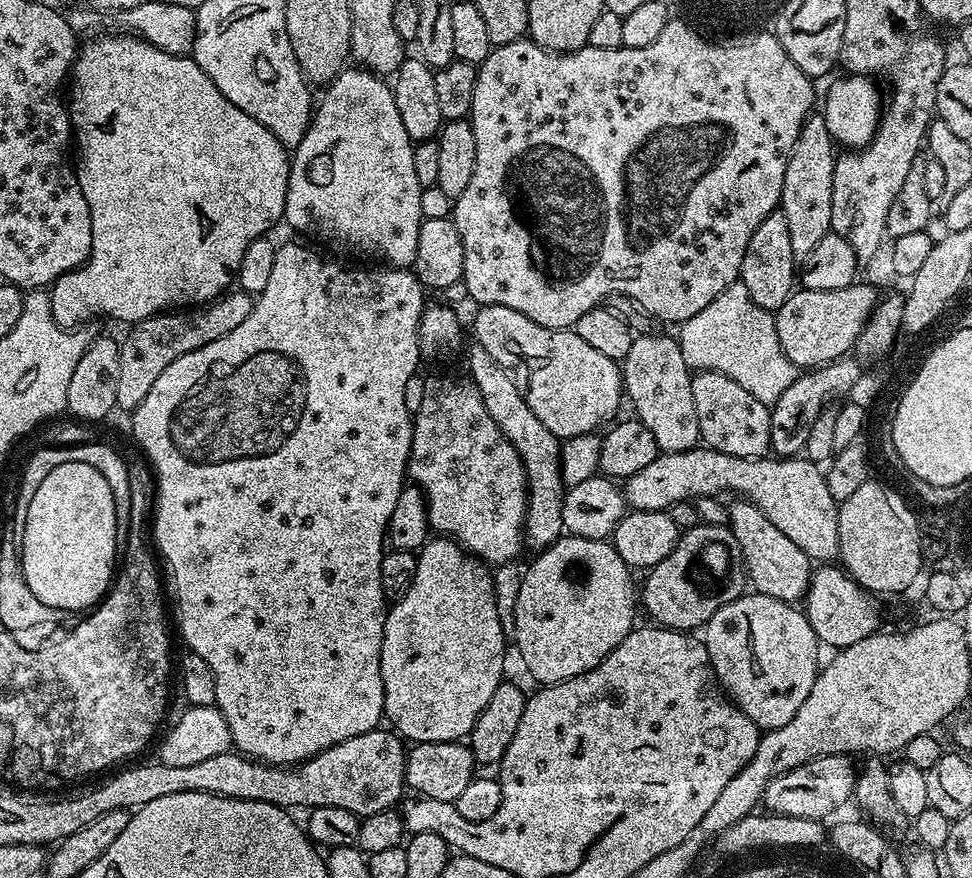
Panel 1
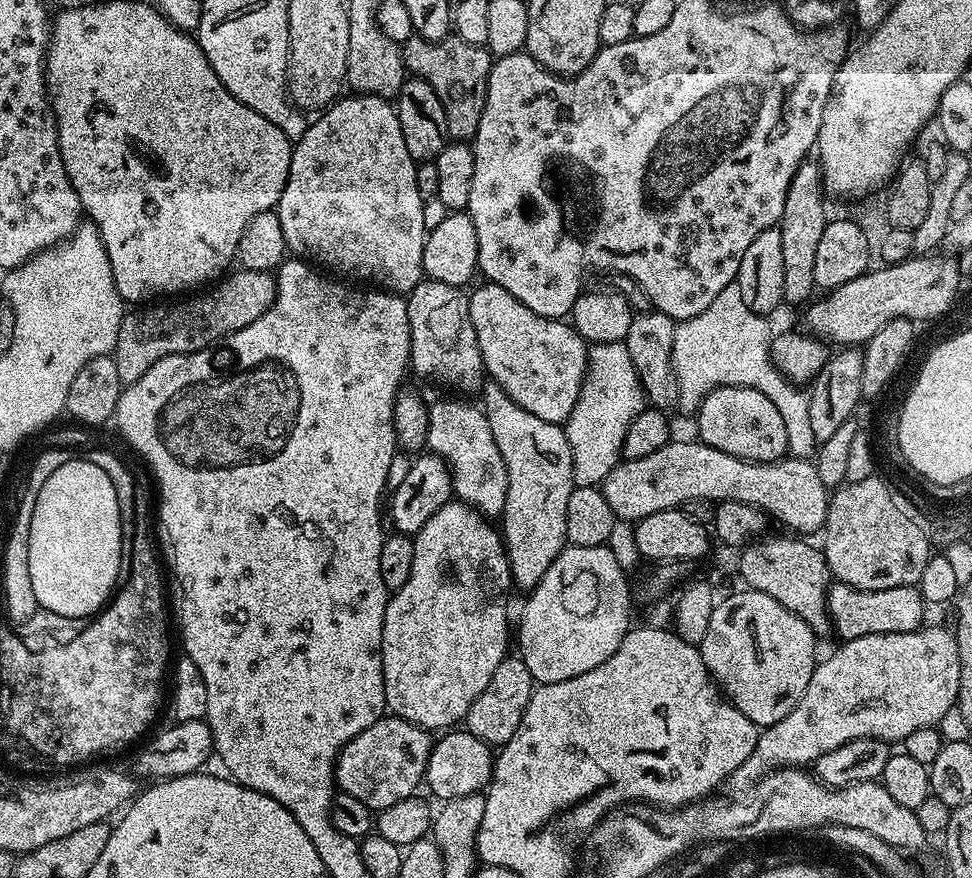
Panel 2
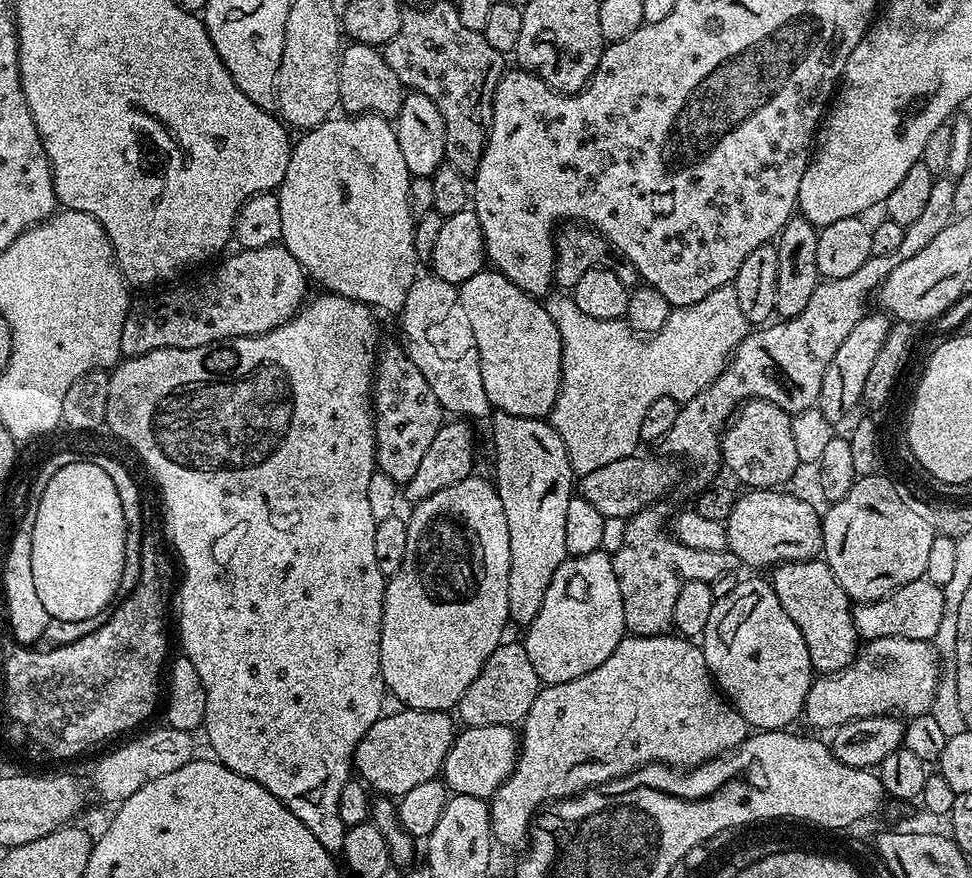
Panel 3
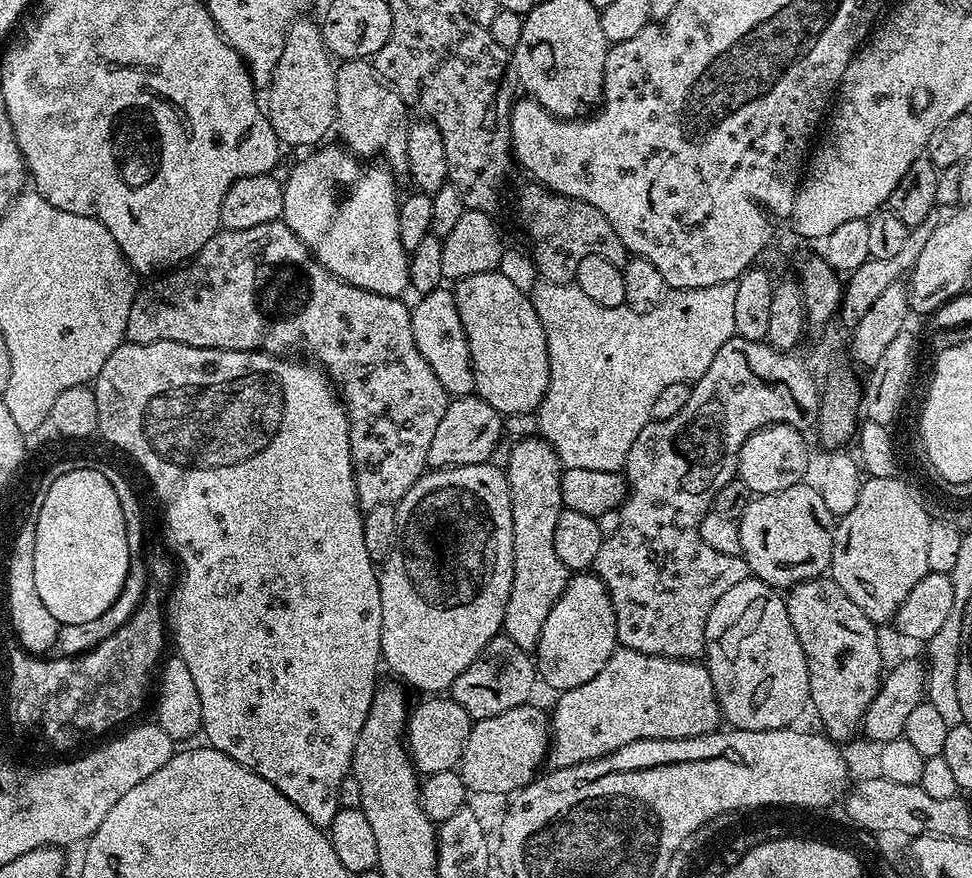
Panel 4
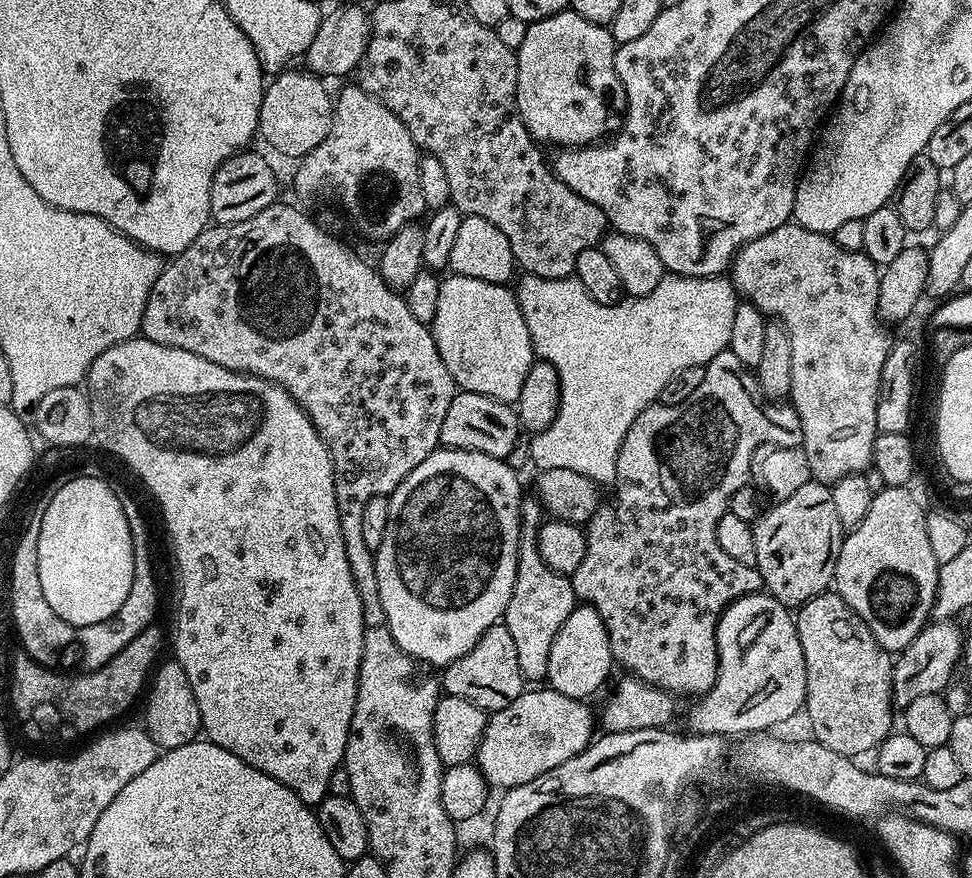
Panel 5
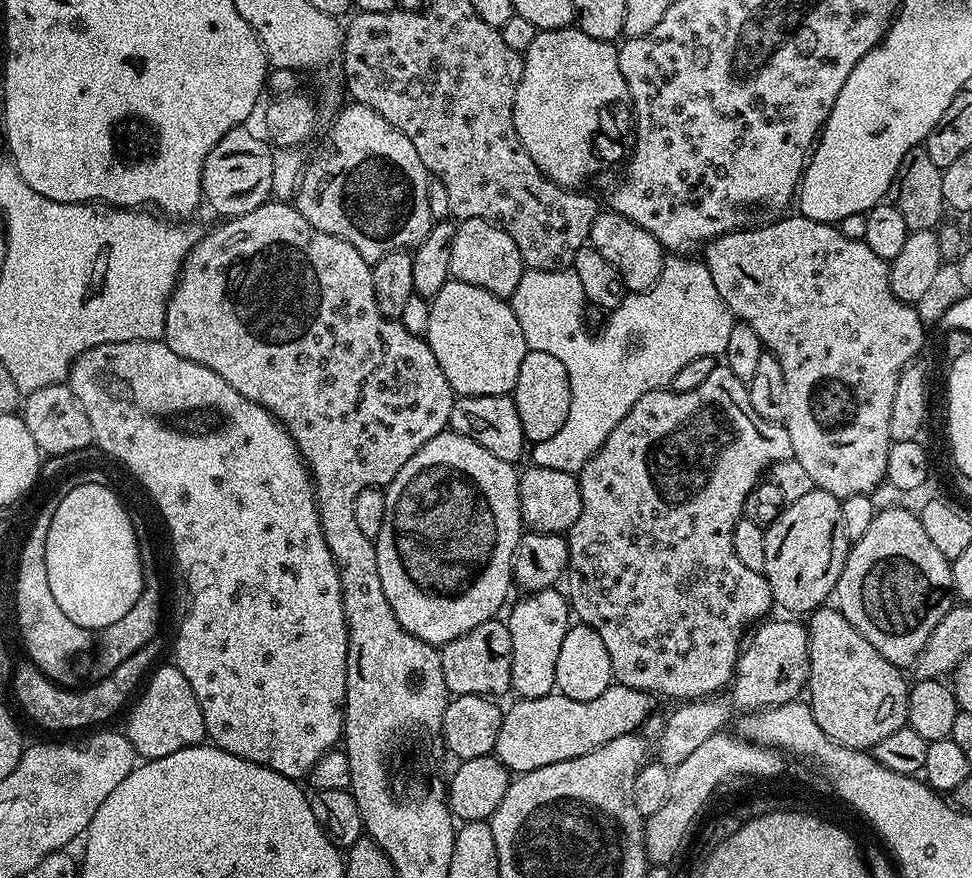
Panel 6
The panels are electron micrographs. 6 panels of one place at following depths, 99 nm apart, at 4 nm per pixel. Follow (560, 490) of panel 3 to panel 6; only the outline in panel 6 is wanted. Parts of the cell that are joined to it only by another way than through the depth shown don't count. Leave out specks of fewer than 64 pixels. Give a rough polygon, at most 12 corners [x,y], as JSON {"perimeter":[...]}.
{"perimeter":[[555,587],[506,616],[512,692],[551,696],[570,605]]}

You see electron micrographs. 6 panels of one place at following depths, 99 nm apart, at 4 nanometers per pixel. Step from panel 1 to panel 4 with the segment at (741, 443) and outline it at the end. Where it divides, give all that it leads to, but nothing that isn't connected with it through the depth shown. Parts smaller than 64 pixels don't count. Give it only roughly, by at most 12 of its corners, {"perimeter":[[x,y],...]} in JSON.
{"perimeter":[[759,428],[740,451],[736,475],[758,496],[801,483],[805,433]]}

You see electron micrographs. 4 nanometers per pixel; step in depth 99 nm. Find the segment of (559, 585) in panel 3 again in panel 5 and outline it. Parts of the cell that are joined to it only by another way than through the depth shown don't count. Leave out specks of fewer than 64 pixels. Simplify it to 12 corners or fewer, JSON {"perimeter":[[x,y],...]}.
{"perimeter":[[578,606],[550,646],[547,687],[587,701],[614,669],[598,610]]}

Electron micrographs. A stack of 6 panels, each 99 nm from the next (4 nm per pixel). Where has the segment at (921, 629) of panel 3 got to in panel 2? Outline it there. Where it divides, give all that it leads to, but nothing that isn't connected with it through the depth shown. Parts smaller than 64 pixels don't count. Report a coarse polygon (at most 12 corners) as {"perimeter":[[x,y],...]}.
{"perimeter":[[833,583],[828,618],[841,641],[925,623],[916,586]]}

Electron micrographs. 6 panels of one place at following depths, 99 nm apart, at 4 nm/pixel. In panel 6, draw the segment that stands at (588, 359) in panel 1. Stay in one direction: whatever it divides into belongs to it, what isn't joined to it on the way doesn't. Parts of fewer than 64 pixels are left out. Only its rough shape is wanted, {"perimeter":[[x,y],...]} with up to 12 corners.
{"perimeter":[[450,278],[426,339],[460,398],[509,395],[529,352],[511,303]]}

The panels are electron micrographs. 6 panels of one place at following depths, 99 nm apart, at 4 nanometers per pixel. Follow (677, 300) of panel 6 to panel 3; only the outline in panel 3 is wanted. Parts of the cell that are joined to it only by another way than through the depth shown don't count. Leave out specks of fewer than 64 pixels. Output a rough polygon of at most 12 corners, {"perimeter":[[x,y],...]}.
{"perimeter":[[735,283],[627,319],[546,300],[550,413],[577,477],[637,451],[646,406],[693,400],[748,337]]}

